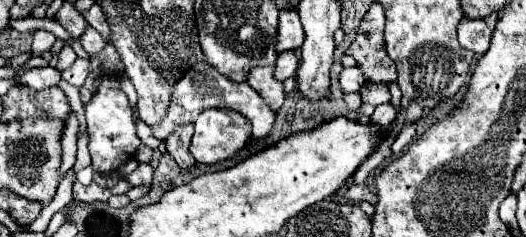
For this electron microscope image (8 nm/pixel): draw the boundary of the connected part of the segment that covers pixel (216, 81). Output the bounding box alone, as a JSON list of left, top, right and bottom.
[155,63,275,141]

